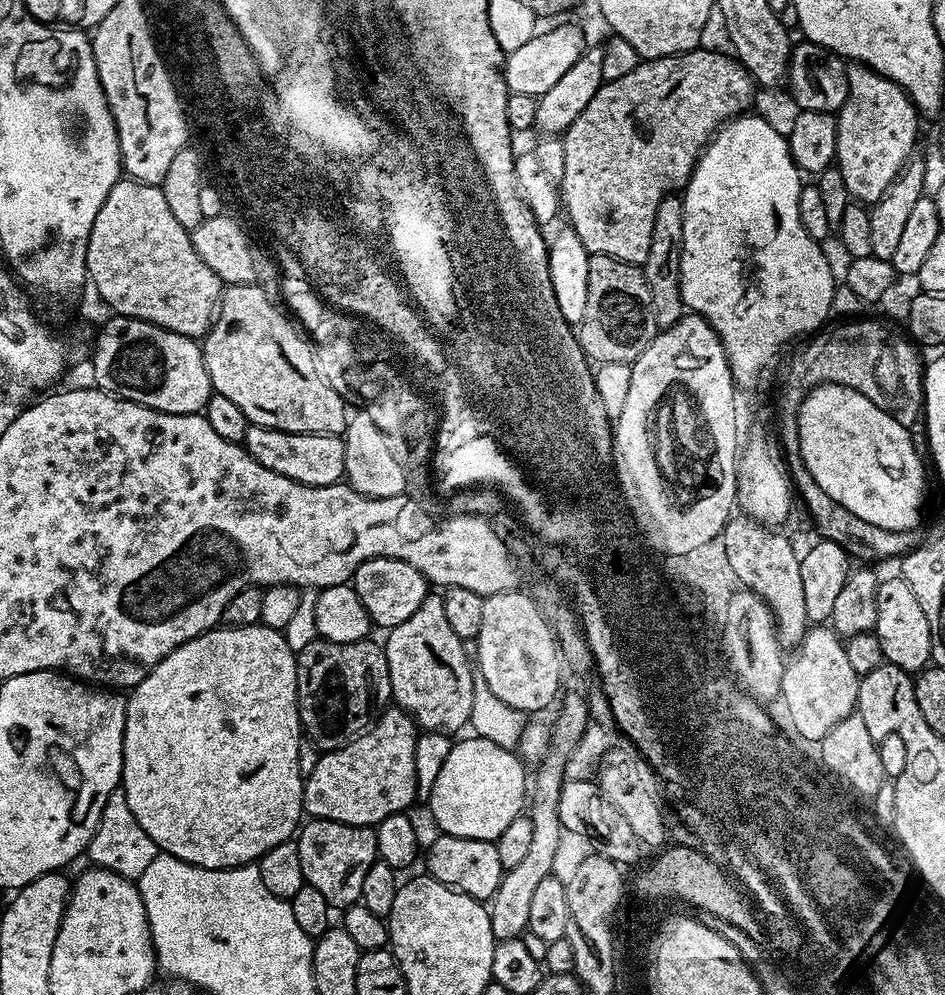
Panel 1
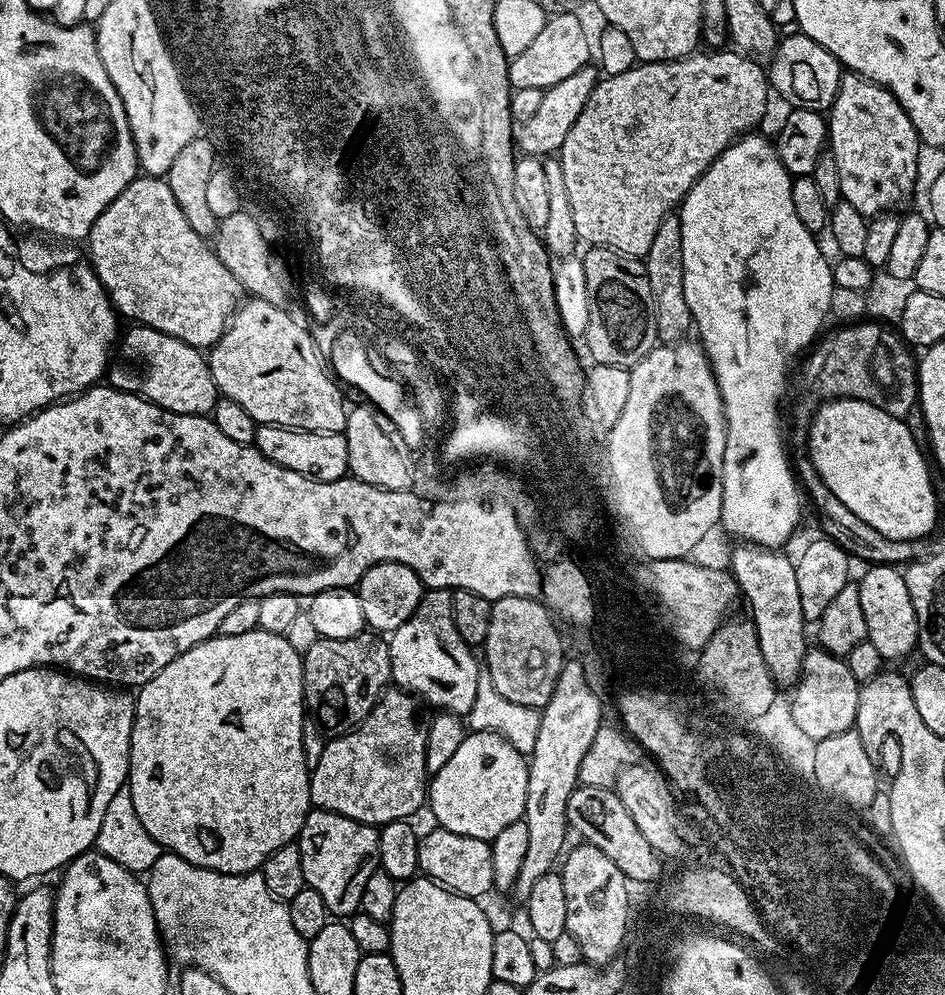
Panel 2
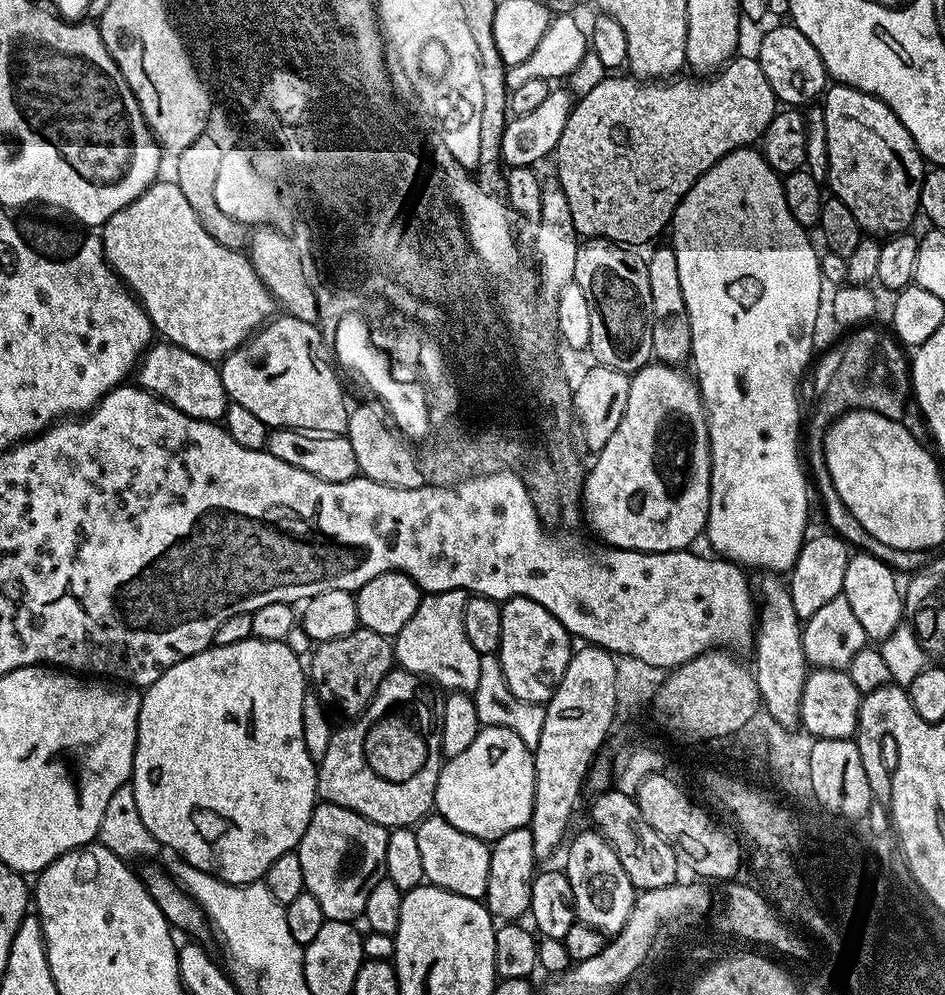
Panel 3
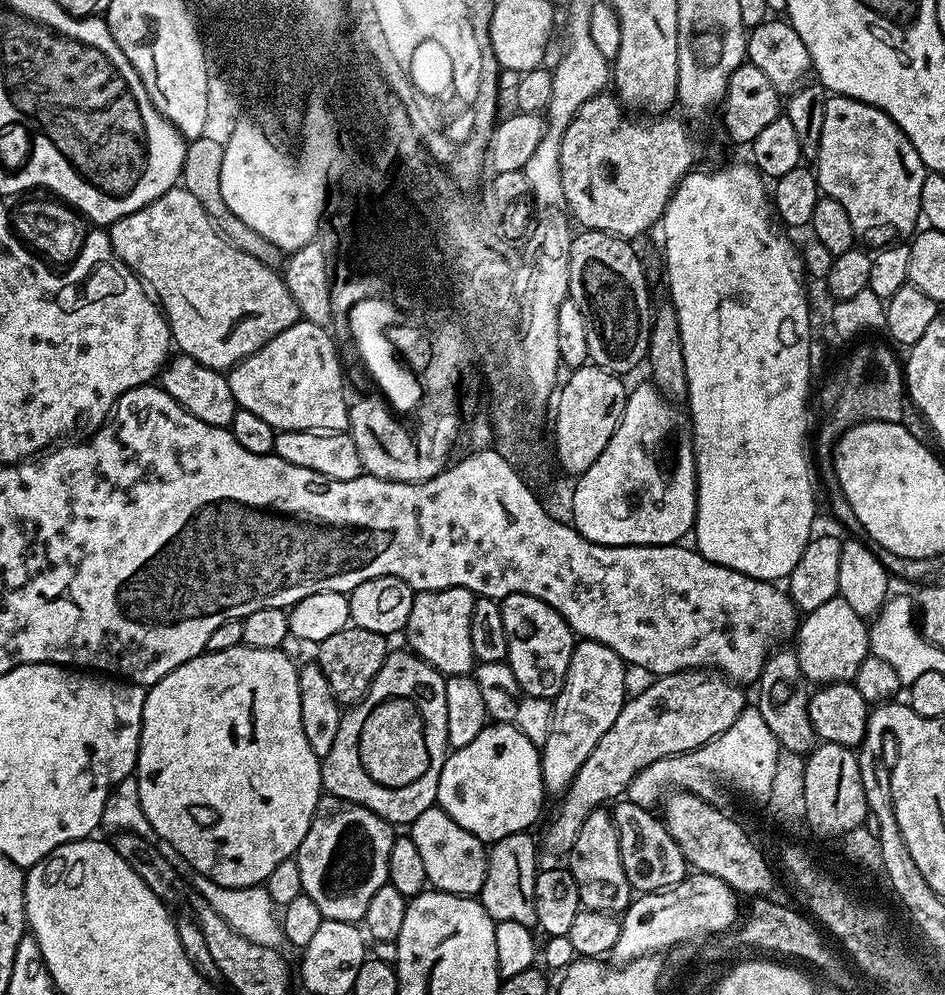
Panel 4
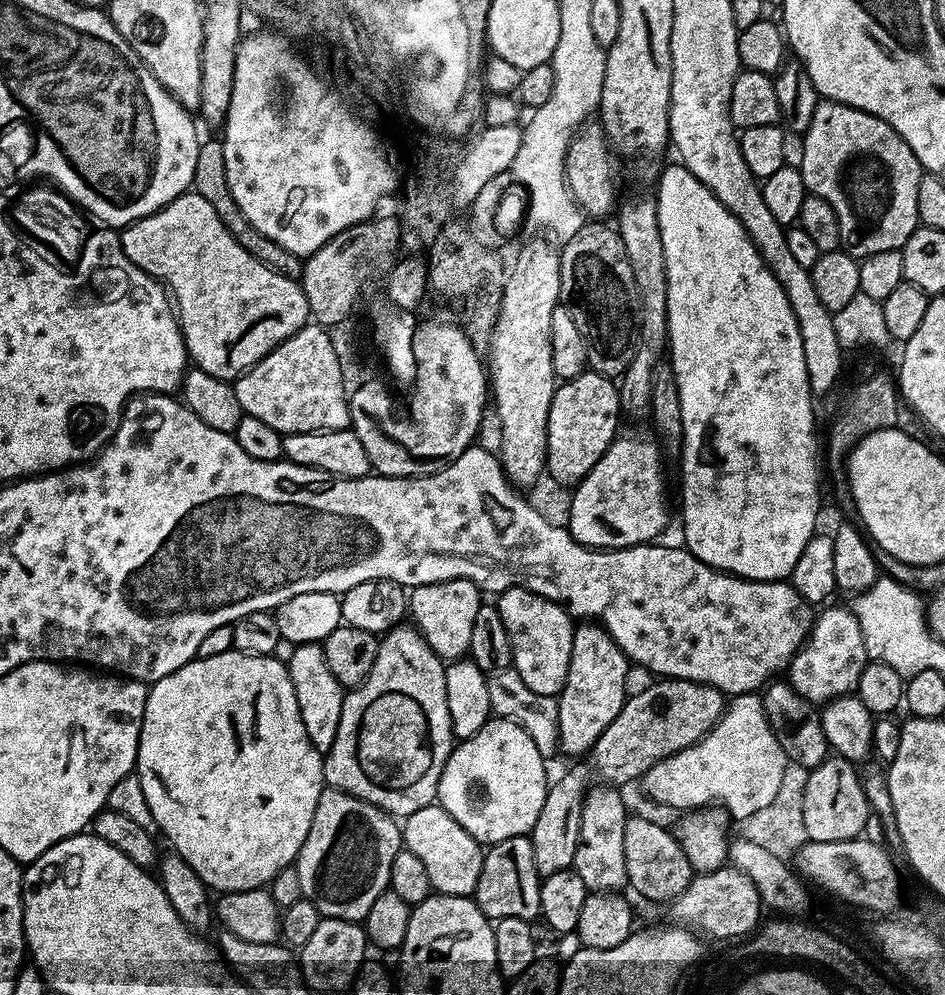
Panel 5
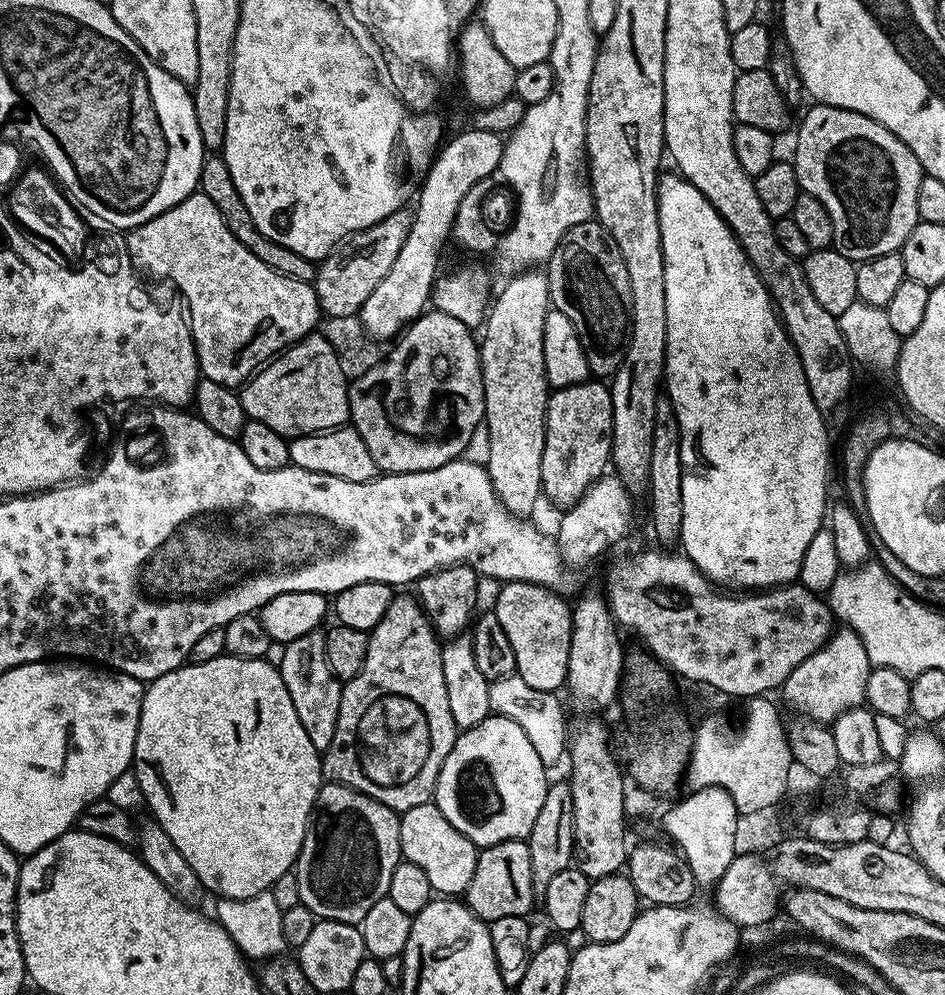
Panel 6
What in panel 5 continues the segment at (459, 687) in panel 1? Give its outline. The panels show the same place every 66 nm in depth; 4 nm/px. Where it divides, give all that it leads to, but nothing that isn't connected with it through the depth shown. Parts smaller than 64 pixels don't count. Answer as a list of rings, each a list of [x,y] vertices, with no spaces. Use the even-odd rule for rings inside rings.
[[[447,580],[423,584],[411,589],[406,600],[411,623],[420,631],[421,638],[430,646],[430,650],[445,662],[451,662],[468,656],[470,633],[474,631],[474,617],[482,603],[480,587],[469,580]]]

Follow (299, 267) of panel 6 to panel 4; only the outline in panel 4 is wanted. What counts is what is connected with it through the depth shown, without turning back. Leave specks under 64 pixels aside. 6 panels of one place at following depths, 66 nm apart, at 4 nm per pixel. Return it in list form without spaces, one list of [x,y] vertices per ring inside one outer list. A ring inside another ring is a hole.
[[[199,136],[198,139],[191,141],[188,144],[186,158],[184,159],[183,188],[190,190],[190,194],[194,194],[194,198],[198,198],[198,202],[202,202],[206,214],[212,220],[212,223],[220,229],[220,234],[225,240],[230,241],[238,250],[258,258],[263,264],[269,266],[279,265],[282,260],[281,249],[276,248],[266,238],[262,238],[262,234],[258,234],[258,230],[250,230],[250,226],[246,226],[246,222],[242,222],[242,218],[238,218],[238,214],[234,214],[226,206],[226,202],[222,198],[223,157],[223,144],[214,142],[213,139],[205,136]]]

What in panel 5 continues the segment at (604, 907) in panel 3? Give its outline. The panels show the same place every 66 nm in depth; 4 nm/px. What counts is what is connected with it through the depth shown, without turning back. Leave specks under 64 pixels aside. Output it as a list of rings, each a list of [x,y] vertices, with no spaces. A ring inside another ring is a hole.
[[[592,786],[584,795],[578,846],[574,850],[571,869],[578,874],[578,878],[582,878],[582,882],[592,894],[616,894],[623,889],[620,887],[628,884],[626,850],[622,846],[622,837],[626,834],[630,809],[616,792],[619,791],[612,786]]]

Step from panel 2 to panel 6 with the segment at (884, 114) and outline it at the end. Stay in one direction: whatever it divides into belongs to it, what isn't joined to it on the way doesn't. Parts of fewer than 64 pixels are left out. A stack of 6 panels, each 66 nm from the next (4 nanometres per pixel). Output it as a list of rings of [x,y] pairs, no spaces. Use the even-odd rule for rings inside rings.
[[[819,102],[804,116],[796,132],[794,167],[801,192],[810,194],[826,206],[830,222],[834,222],[833,245],[837,252],[854,262],[899,252],[910,230],[921,223],[918,214],[918,182],[922,169],[918,158],[886,126],[857,112],[835,108]]]

